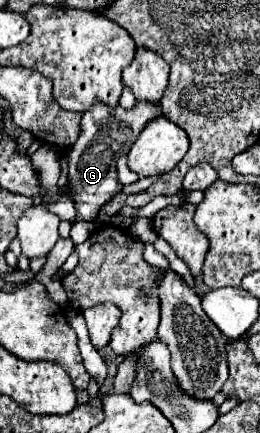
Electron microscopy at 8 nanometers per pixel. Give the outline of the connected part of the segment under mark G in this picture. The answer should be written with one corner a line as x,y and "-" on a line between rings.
95,102
91,110
87,110
81,118
81,136
79,140
71,146
71,152
67,154
69,158
69,180
71,180
71,190
75,192
73,202
77,208
77,220
85,222
97,222
97,214
101,206
105,206
115,194
121,192
121,184
117,180
115,164
117,158
125,156
141,130
161,114
159,104
153,102
137,102
133,108
123,108
123,106
107,106
103,102

